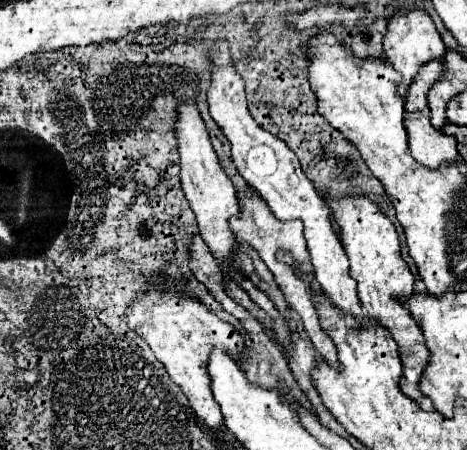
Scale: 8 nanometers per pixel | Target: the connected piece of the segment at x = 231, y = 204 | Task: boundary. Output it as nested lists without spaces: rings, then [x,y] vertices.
[[[178,101],[178,121],[176,121],[176,137],[178,137],[178,153],[180,153],[180,181],[182,181],[182,189],[184,189],[184,197],[188,199],[192,211],[196,213],[196,221],[200,227],[200,235],[206,241],[206,245],[210,247],[214,259],[218,261],[218,265],[232,275],[232,279],[242,285],[248,295],[252,297],[254,303],[260,305],[260,309],[264,309],[272,319],[274,319],[274,337],[286,347],[286,343],[290,343],[290,333],[288,327],[282,319],[282,315],[278,313],[278,309],[274,307],[274,303],[260,291],[256,289],[248,279],[244,279],[238,271],[234,271],[232,267],[232,249],[234,249],[234,235],[222,235],[220,231],[230,231],[228,227],[228,219],[232,215],[238,215],[238,195],[236,189],[230,181],[230,177],[224,173],[224,169],[218,163],[218,157],[212,149],[208,131],[206,131],[206,123],[200,117],[200,111],[196,107],[194,101]]]

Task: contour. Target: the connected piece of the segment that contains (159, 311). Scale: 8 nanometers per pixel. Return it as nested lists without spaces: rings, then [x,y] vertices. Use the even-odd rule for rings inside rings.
[[[148,287],[146,295],[138,297],[126,309],[126,317],[128,317],[128,327],[136,331],[150,345],[156,359],[168,371],[170,379],[178,383],[178,387],[184,391],[184,395],[190,401],[190,407],[196,411],[200,421],[204,421],[204,425],[208,425],[214,431],[222,429],[224,427],[222,413],[218,409],[218,403],[214,401],[206,365],[212,347],[220,347],[228,351],[232,357],[238,357],[244,351],[242,335],[230,323],[210,313],[200,301],[186,297],[176,289],[166,289],[166,287],[156,287],[156,289]]]

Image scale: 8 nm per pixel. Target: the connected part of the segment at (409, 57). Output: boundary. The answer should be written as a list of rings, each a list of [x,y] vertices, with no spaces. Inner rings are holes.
[[[416,9],[416,11],[410,11],[410,13],[394,13],[388,19],[388,29],[386,29],[386,35],[384,35],[384,55],[392,63],[392,67],[402,73],[402,83],[398,87],[398,93],[404,97],[406,91],[408,91],[408,85],[412,83],[418,69],[426,61],[440,59],[444,55],[444,43],[442,43],[440,33],[434,27],[430,15],[426,15],[426,11]]]

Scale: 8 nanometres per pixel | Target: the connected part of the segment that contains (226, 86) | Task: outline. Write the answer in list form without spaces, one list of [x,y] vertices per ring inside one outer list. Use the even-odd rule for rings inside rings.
[[[214,41],[210,45],[210,63],[212,63],[212,83],[208,87],[210,115],[232,145],[232,161],[238,173],[246,179],[246,183],[254,191],[258,191],[264,197],[264,201],[278,219],[304,221],[304,239],[308,245],[310,263],[314,267],[314,277],[318,279],[322,291],[338,309],[342,309],[344,313],[352,313],[358,321],[362,321],[362,307],[356,295],[356,281],[348,275],[348,257],[332,227],[330,207],[326,205],[326,201],[322,201],[310,179],[304,175],[294,151],[290,151],[284,141],[258,127],[256,121],[252,119],[246,105],[244,81],[240,73],[234,69],[234,61],[226,41]]]

